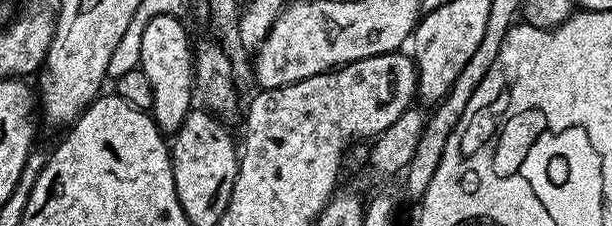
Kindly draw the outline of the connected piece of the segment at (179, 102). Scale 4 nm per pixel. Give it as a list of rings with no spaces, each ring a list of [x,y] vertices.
[[[156,16],[148,21],[144,27],[144,36],[140,38],[138,64],[144,75],[148,75],[148,83],[152,83],[153,119],[166,135],[178,132],[196,101],[195,50],[192,45],[190,49],[190,37],[186,34],[183,23],[181,18],[174,16]]]

